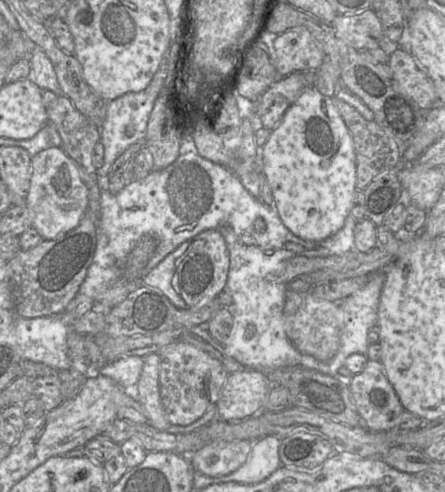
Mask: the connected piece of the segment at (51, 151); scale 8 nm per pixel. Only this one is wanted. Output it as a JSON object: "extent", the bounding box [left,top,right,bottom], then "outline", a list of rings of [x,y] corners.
{"extent":[26,146,88,240],"outline":[[[49,146],[31,157],[31,179],[26,206],[32,227],[44,240],[52,240],[78,226],[88,207],[88,189],[74,161],[62,147]]]}

